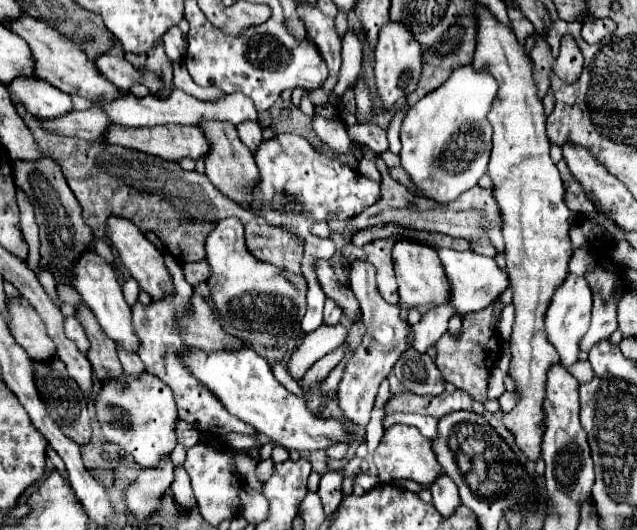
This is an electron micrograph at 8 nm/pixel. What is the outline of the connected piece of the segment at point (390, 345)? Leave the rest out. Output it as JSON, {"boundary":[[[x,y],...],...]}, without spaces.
{"boundary":[[[356,261],[350,273],[352,273],[350,289],[354,291],[360,303],[366,333],[364,333],[362,343],[354,349],[352,359],[344,367],[344,373],[338,385],[338,399],[340,399],[340,409],[346,415],[346,419],[358,427],[366,427],[370,421],[370,411],[374,407],[374,397],[376,397],[376,391],[382,379],[390,373],[390,369],[400,359],[400,355],[408,347],[412,347],[412,331],[410,331],[410,325],[400,319],[398,305],[390,305],[380,297],[376,289],[376,269],[372,269],[372,265],[364,261]]]}

